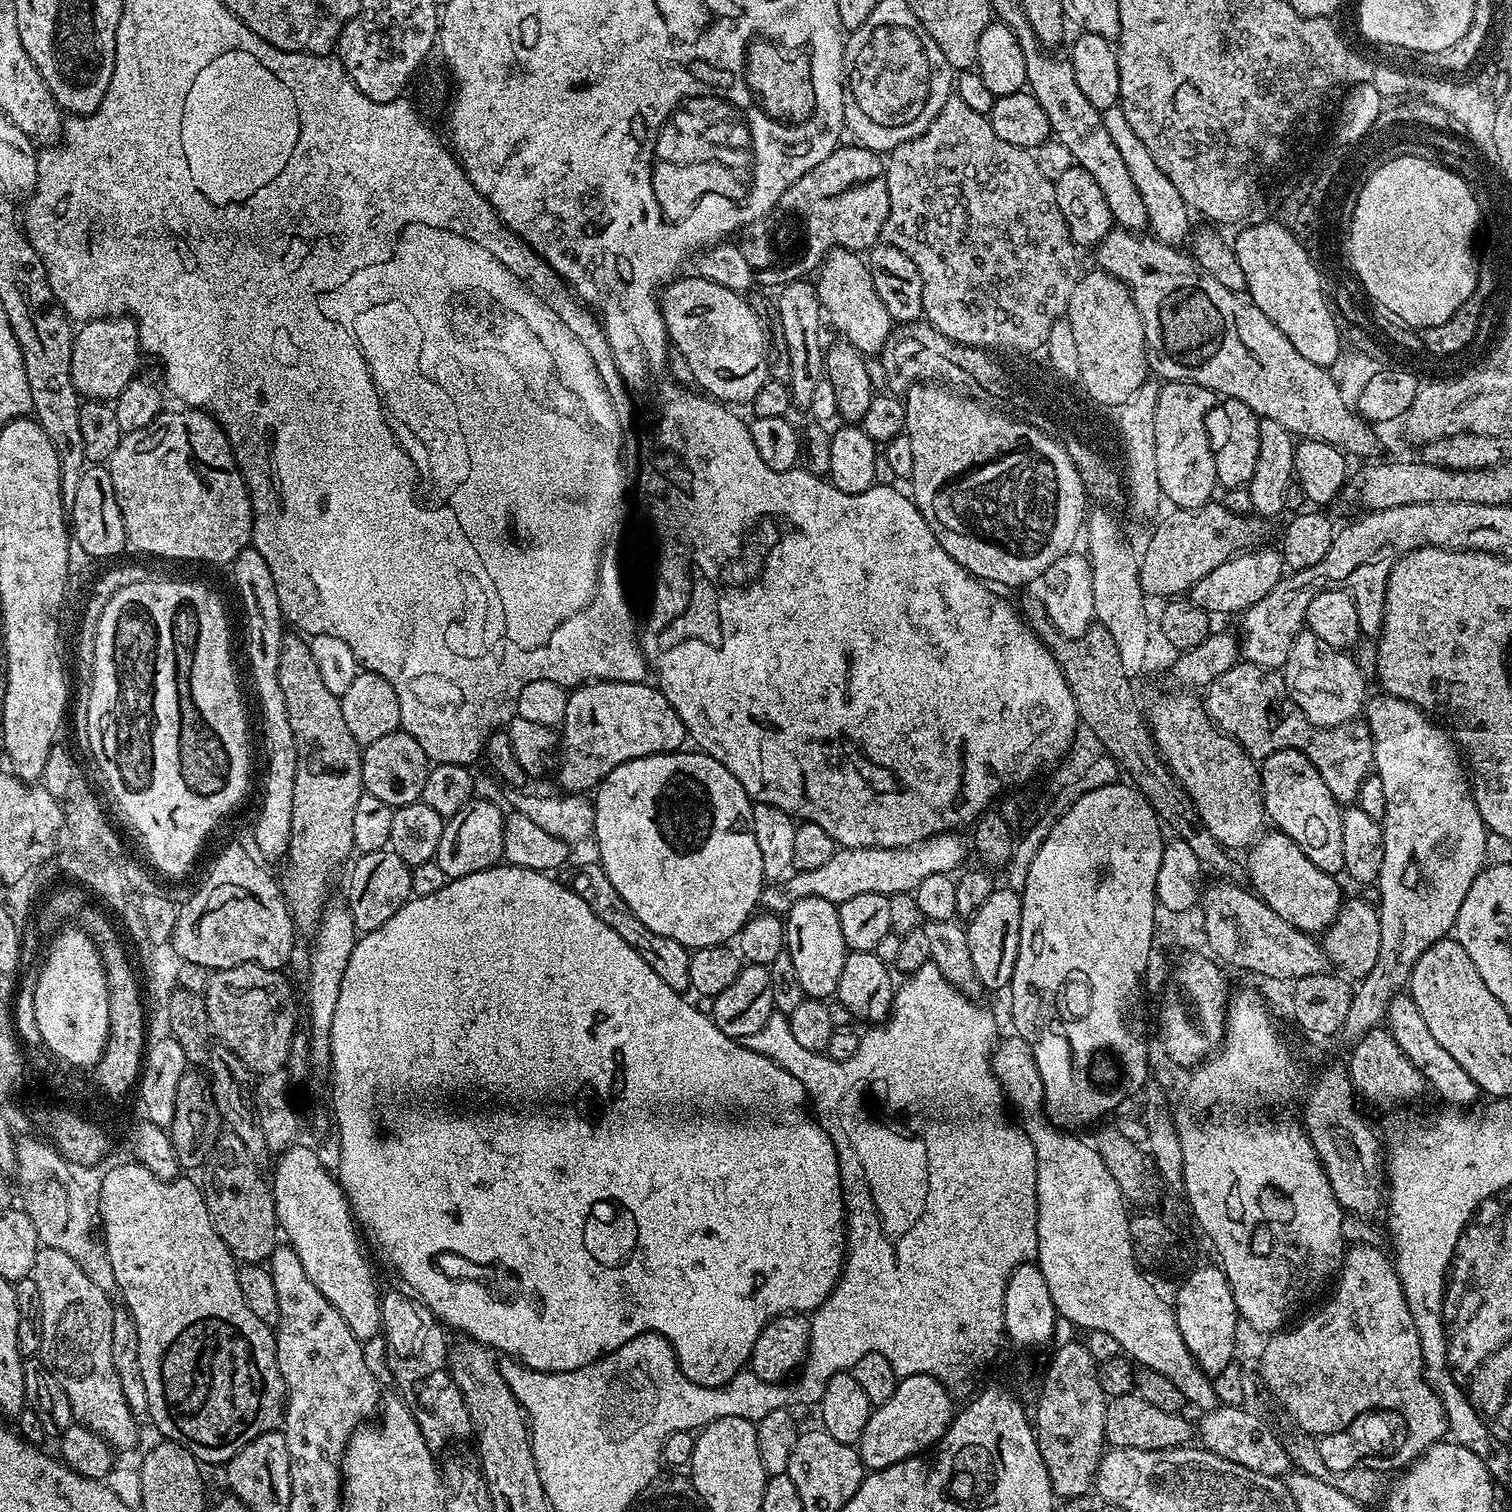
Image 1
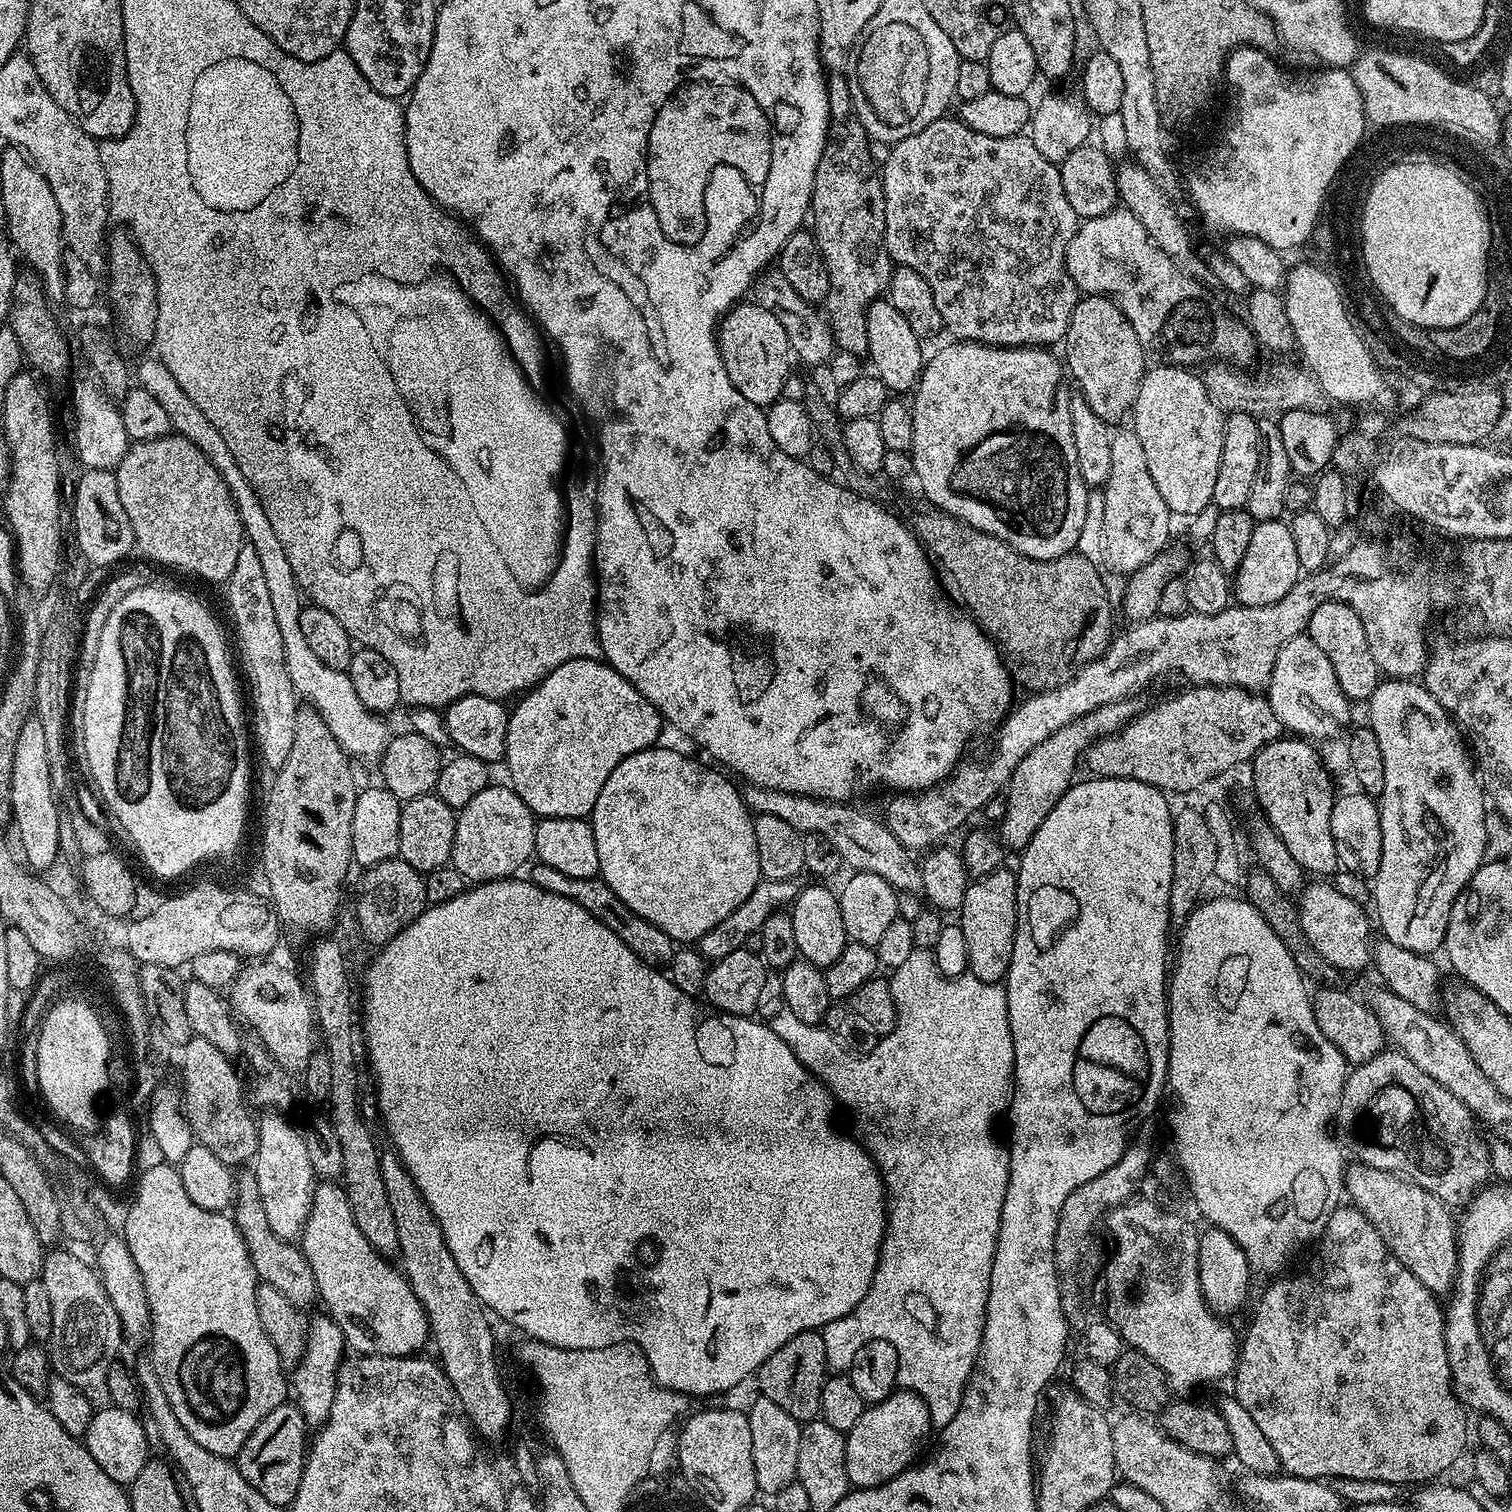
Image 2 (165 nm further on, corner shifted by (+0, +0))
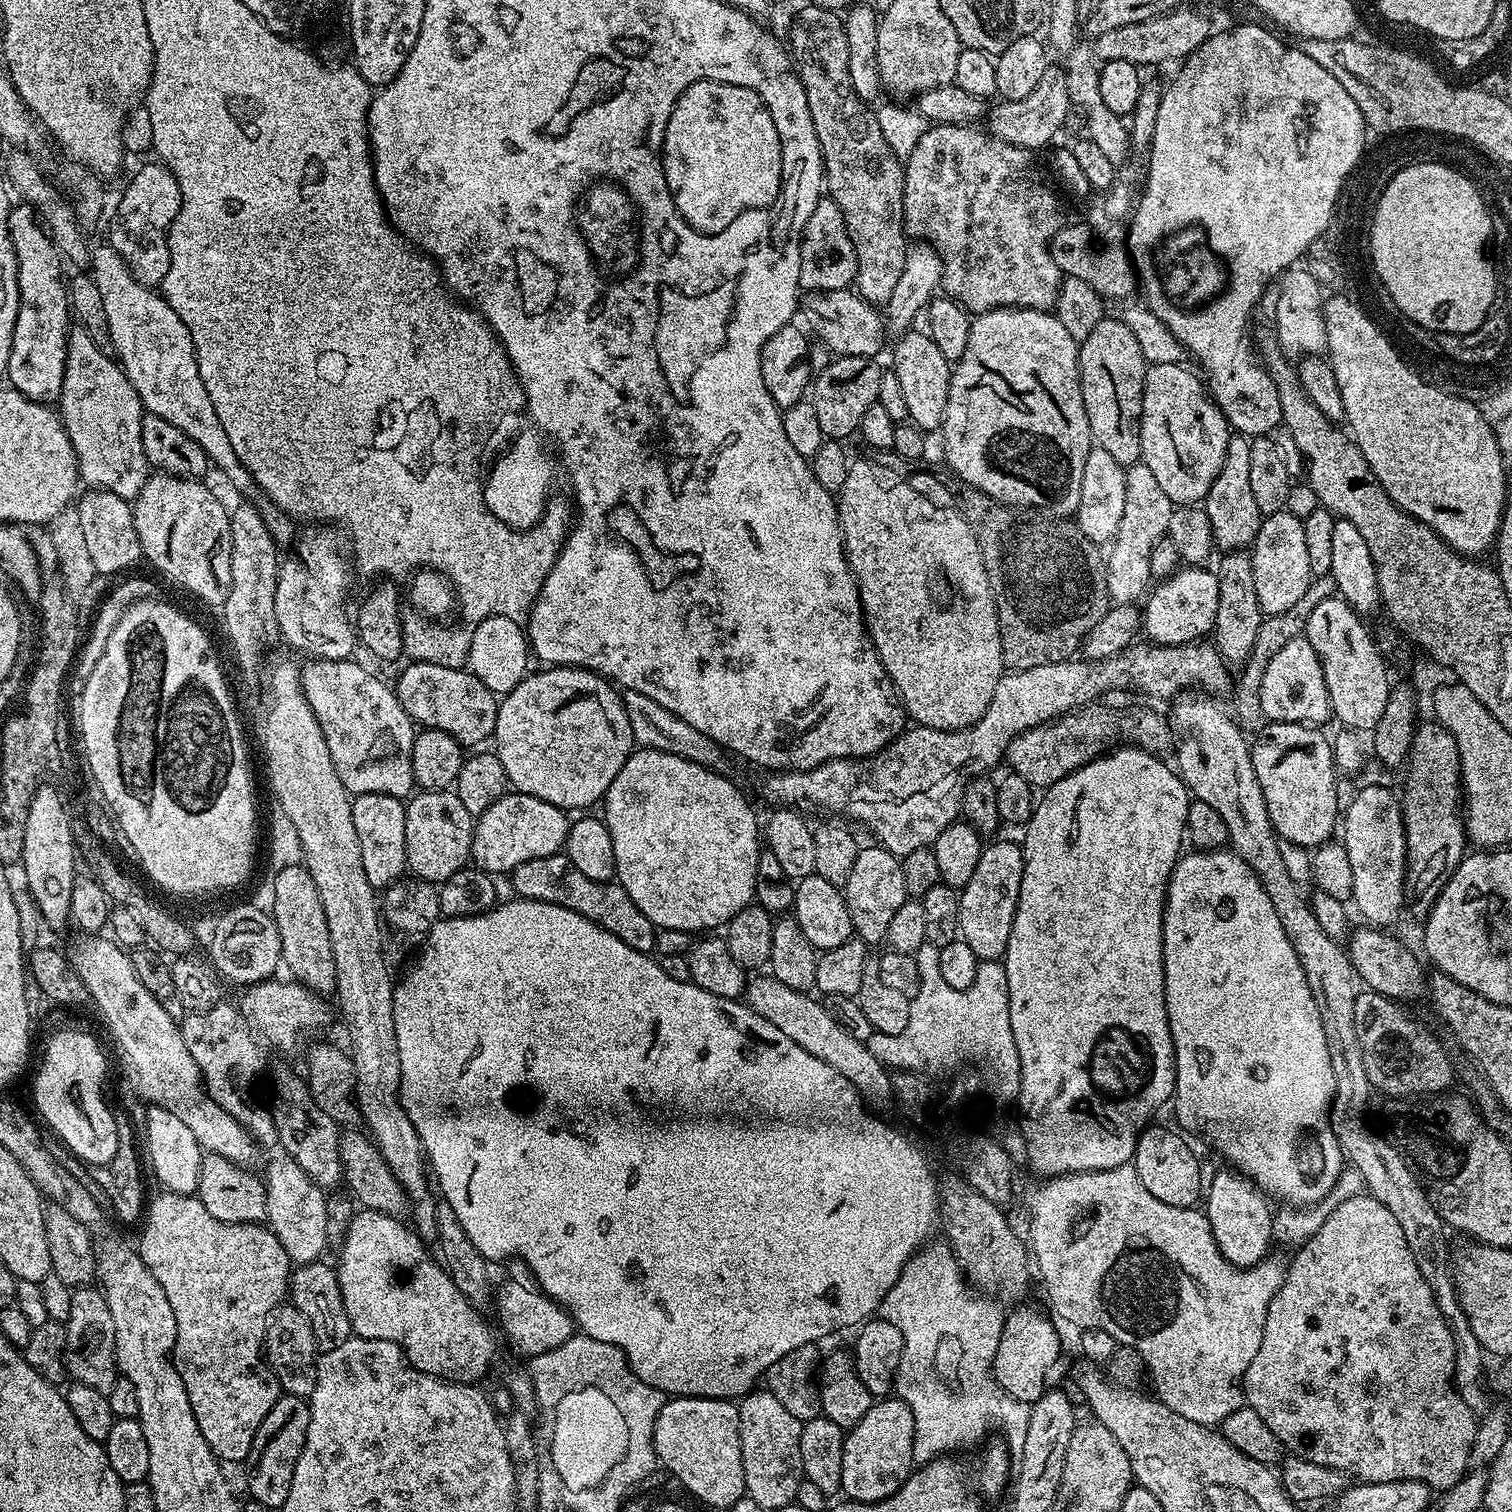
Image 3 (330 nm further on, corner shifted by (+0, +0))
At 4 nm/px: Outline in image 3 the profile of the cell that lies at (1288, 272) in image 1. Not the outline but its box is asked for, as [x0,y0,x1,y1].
[1324,300,1510,558]

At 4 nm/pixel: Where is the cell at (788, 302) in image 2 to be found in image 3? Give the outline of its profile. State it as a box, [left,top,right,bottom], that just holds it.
[802,288,886,357]

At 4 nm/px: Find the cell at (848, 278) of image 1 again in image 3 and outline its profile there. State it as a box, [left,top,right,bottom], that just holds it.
[890,330,953,433]

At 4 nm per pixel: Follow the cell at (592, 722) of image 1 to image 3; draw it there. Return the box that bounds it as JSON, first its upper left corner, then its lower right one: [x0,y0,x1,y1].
[494,666,634,810]

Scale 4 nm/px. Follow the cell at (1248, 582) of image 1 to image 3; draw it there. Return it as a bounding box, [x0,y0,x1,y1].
[1250,510,1314,617]

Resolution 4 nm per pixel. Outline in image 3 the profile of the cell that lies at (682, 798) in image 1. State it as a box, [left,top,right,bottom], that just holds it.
[602,748,762,934]

